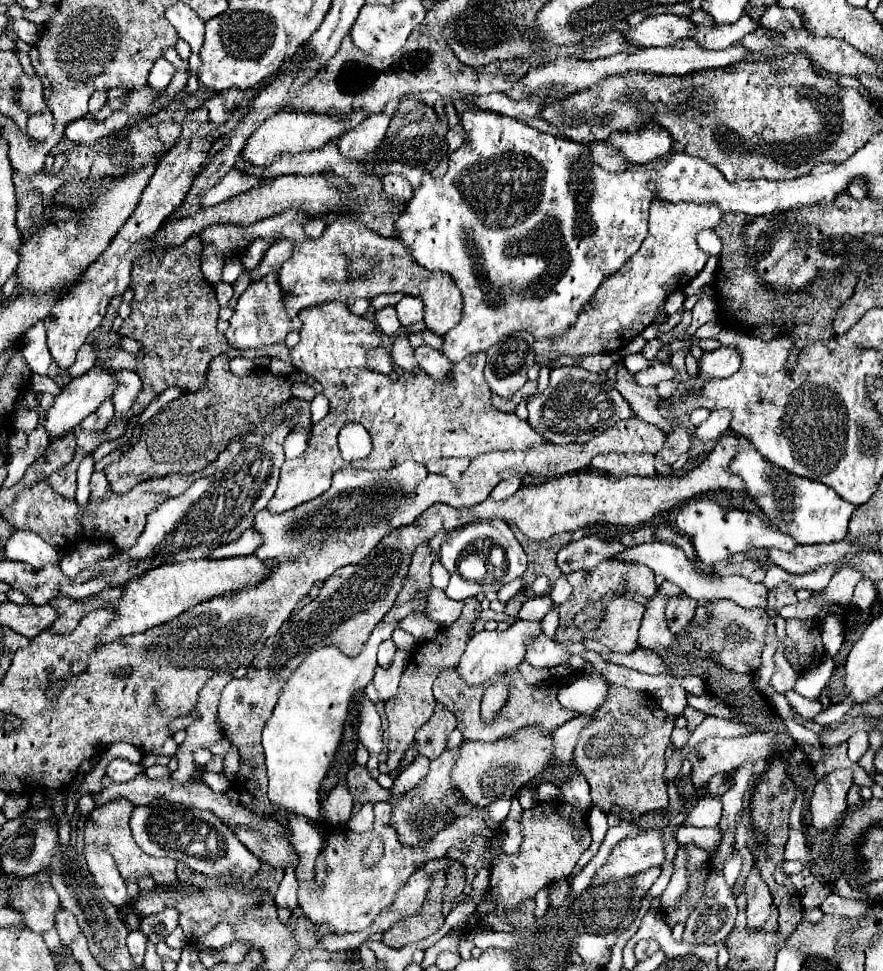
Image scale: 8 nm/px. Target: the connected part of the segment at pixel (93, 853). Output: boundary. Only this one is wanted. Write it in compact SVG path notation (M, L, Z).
M85 843L85 857L87 857L87 865L89 865L89 871L93 875L93 881L105 891L105 897L115 905L115 907L125 907L131 903L131 897L125 889L125 881L121 877L121 873L117 871L117 865L115 865L115 859L97 849L97 847L91 847Z

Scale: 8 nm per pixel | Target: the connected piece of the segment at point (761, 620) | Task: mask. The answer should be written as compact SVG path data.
M729 599L711 601L707 605L697 607L693 625L689 625L683 635L691 635L699 641L711 643L711 653L715 655L717 663L725 669L735 673L755 673L761 665L761 651L765 647L769 627L769 615L761 609L743 609Z

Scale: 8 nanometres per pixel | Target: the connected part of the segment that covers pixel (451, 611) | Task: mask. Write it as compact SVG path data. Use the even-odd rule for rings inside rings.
M431 587L429 591L429 599L427 599L427 609L425 615L439 623L441 627L449 627L451 623L455 623L463 611L463 601L453 601L447 595L443 595L443 589L435 589Z

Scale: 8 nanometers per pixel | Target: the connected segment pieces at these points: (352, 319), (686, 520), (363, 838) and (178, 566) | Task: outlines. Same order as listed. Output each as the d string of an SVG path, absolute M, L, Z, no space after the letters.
M331 301L315 307L307 307L299 311L301 319L301 341L289 351L291 363L295 367L301 367L303 373L311 375L315 381L323 385L323 391L327 391L329 399L329 413L325 419L313 425L309 445L305 453L299 459L287 459L281 467L281 479L275 491L275 497L269 501L267 509L271 513L285 513L289 509L299 507L301 503L307 503L319 495L323 495L329 485L335 471L341 467L339 447L337 447L337 435L339 429L347 423L361 423L373 441L373 451L367 459L359 459L353 465L357 469L391 469L401 465L403 461L437 461L441 457L467 457L475 459L477 455L489 453L489 451L519 451L529 445L541 445L545 439L541 439L539 433L535 433L527 421L519 421L519 417L513 413L501 413L493 407L491 402L492 393L489 389L484 375L485 353L473 353L467 355L463 361L455 363L449 371L449 377L445 381L437 381L425 371L409 371L403 373L397 381L391 381L387 375L379 375L367 369L367 353L369 347L379 345L379 337L375 333L375 323L365 317L353 315L345 303Z
M701 499L689 501L685 507L679 509L677 529L679 529L679 533L687 535L693 541L693 547L695 547L699 561L703 561L707 565L717 563L719 557L727 557L733 553L745 553L753 547L761 547L761 549L775 547L775 549L781 549L787 553L797 547L795 539L777 531L777 527L765 525L763 519L759 519L757 515L747 513L747 511L739 511L739 509L725 509L725 507L719 507L717 503L705 501L705 499L703 501Z
M387 802L374 805L374 827L365 833L355 833L347 827L331 827L323 837L323 863L327 869L327 879L323 885L313 881L313 885L299 883L299 907L315 925L331 925L337 933L363 931L371 925L377 913L387 907L397 889L417 871L423 861L423 849L427 843L417 847L405 847L399 843L397 833L389 825L391 807Z
M249 555L249 557L219 559L219 561L199 559L199 561L185 561L185 563L167 563L157 569L151 569L143 577L133 579L123 587L119 607L115 609L117 615L101 631L99 641L111 643L113 639L119 639L125 635L145 633L147 629L155 625L169 623L183 611L187 611L189 607L205 599L217 597L227 591L249 587L249 583L257 583L257 579L261 579L261 565L265 565L261 559Z

